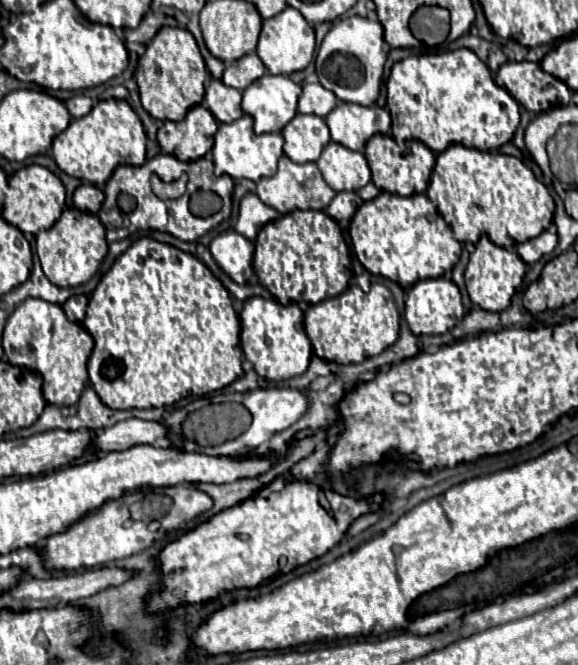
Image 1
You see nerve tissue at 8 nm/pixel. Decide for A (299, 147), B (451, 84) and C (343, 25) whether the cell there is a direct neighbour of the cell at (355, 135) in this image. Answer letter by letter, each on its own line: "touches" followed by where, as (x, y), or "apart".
A: touches (328, 128)
B: touches (390, 118)
C: touches (356, 103)

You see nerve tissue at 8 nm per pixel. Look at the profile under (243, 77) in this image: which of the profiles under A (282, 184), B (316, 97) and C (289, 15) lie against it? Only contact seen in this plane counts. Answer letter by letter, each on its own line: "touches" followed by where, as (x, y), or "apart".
A: apart
B: apart
C: touches (261, 61)

